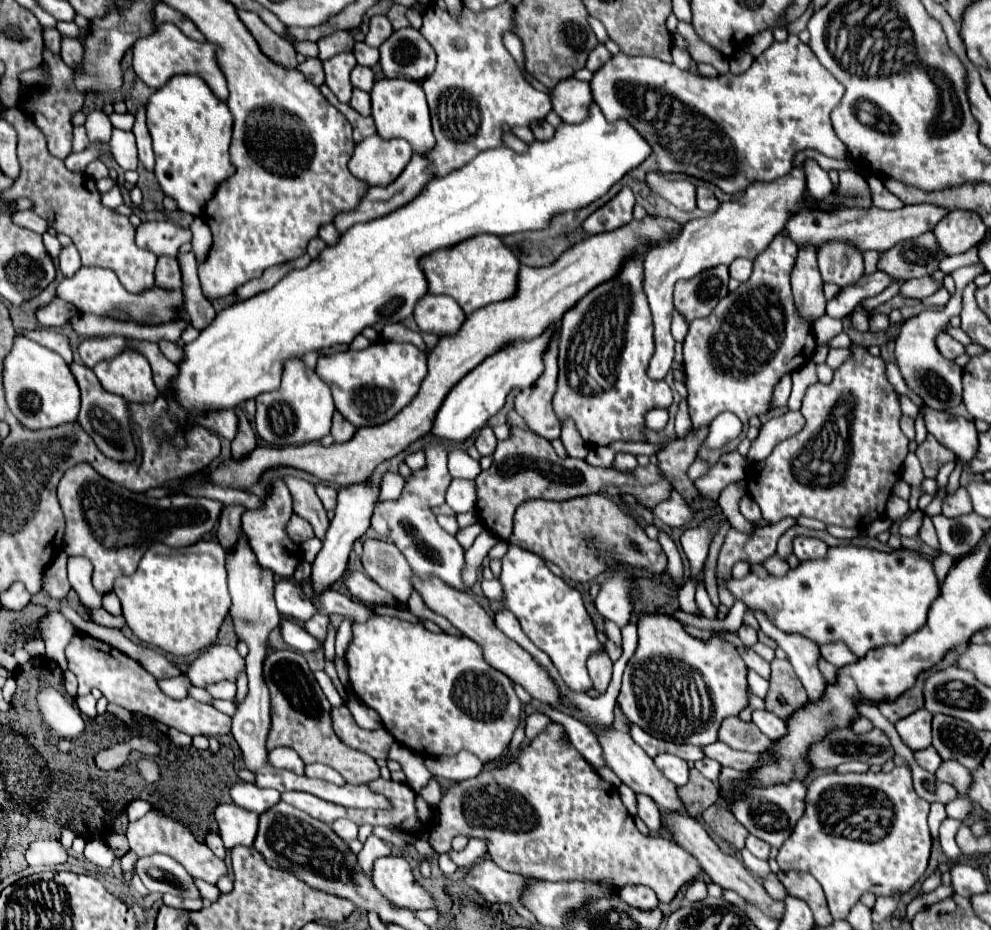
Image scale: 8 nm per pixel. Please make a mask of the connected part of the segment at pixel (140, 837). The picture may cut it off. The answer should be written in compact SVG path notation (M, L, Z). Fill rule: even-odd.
M152 808L146 816L142 816L140 820L136 822L129 822L126 832L126 837L129 842L130 849L132 849L139 858L144 856L150 856L160 852L160 854L166 854L166 856L172 856L174 860L178 860L186 870L188 874L192 874L194 878L200 878L200 880L206 880L206 882L212 882L216 884L216 880L227 874L228 868L224 860L220 860L206 844L198 842L194 838L194 834L178 820L166 816L162 810L158 808Z

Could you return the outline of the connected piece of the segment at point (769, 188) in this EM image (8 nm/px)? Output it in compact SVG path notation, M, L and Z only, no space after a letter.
M804 166L792 168L786 176L776 178L768 184L752 184L746 188L742 198L724 202L718 212L690 220L680 236L662 248L652 248L646 252L644 260L644 292L648 296L648 304L654 318L654 342L656 352L648 364L648 376L654 380L662 380L672 368L674 358L674 338L670 334L672 320L672 292L678 280L688 280L696 276L696 272L712 268L716 264L732 264L732 260L744 256L754 260L772 238L784 228L784 224L798 212L800 204L806 198L806 172Z

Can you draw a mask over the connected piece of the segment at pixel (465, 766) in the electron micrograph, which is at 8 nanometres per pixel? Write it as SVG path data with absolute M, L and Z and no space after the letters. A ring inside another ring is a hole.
M460 752L456 756L428 756L424 762L432 776L448 778L454 782L474 778L482 772L482 762L470 752Z

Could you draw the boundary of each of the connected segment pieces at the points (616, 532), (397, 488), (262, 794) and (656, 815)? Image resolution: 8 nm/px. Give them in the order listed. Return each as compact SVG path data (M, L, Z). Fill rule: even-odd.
M602 494L562 502L528 500L516 508L514 530L506 542L536 552L544 560L556 564L566 578L577 583L592 582L614 562L642 568L652 574L662 574L666 570L666 554L662 552L660 544L650 540L630 514L624 514Z
M386 472L382 479L380 495L375 507L383 501L398 499L402 493L404 483L405 479L399 473Z
M234 784L230 788L230 796L232 796L232 802L248 812L256 812L256 814L262 814L266 812L268 808L272 808L278 800L280 800L280 794L272 788L254 788L254 784Z
M636 794L636 804L638 804L638 816L644 820L650 832L652 834L660 832L660 810L654 804L654 800L650 800L650 796L646 794Z

